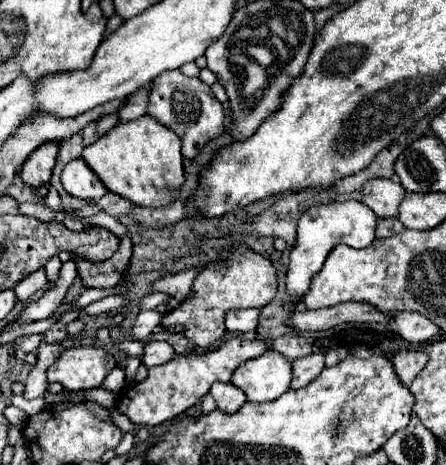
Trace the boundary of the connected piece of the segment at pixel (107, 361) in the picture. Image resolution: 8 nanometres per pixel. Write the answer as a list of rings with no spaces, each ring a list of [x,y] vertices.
[[[94,345],[66,349],[60,359],[48,369],[48,381],[58,381],[68,391],[100,387],[104,377],[116,367],[116,359]]]

